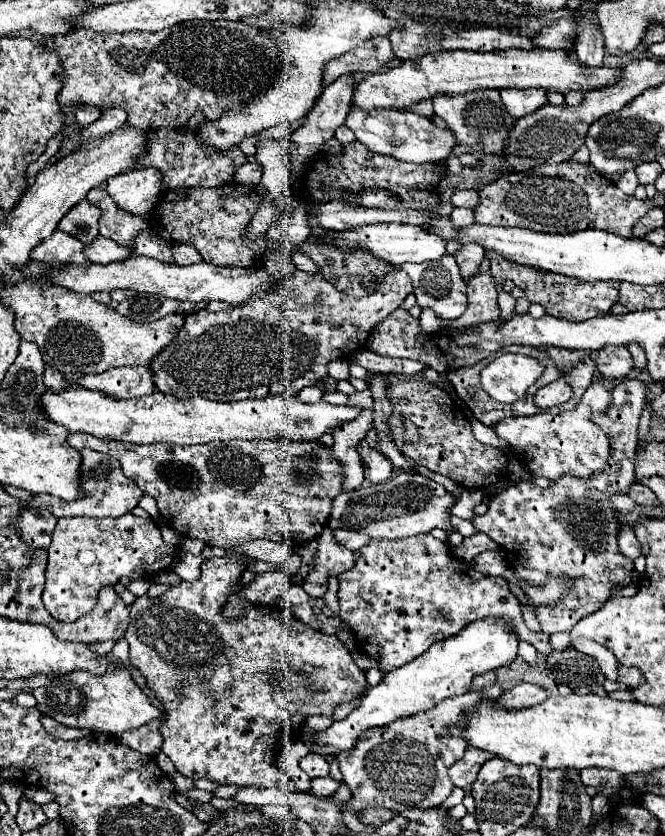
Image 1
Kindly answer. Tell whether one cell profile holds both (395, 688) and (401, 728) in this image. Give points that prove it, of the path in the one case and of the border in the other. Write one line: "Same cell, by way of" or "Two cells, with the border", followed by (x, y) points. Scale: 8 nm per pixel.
Two cells, with the border (363, 735), (367, 730), (371, 730), (372, 727), (389, 725), (396, 721), (396, 719), (415, 715), (420, 711), (430, 710), (438, 703)

